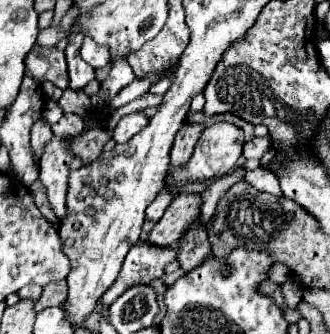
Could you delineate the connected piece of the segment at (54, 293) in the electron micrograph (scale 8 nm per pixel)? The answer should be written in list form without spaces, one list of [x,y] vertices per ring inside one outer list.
[[[65,280],[53,282],[53,284],[47,284],[43,288],[43,294],[37,300],[37,308],[35,310],[39,312],[39,310],[43,310],[47,306],[61,306],[65,300],[67,300],[67,284],[65,284]]]

